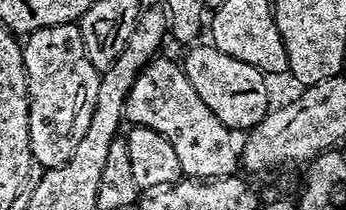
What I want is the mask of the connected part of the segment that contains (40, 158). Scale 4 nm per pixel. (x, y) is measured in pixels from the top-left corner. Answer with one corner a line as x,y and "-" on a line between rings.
79,23
34,30
27,33
22,47
28,79
32,159
41,169
57,168
67,162
70,154
74,154
78,142
82,142
82,134
86,134
86,126
90,126
90,114
94,114
94,98
98,98
101,69
96,68
86,54

